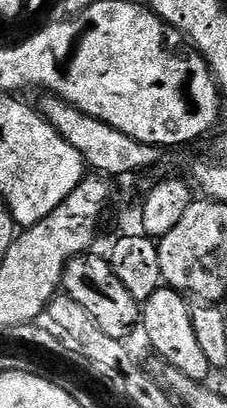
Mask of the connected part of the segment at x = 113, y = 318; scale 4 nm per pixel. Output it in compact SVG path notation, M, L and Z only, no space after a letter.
M97 251L81 253L70 259L61 276L61 289L64 296L75 299L75 303L80 303L83 311L87 311L87 315L91 315L91 319L99 323L100 329L111 335L111 339L125 341L128 333L133 328L138 328L142 306L129 294L127 287L123 287L119 275L111 271L108 260L102 254L100 257Z

